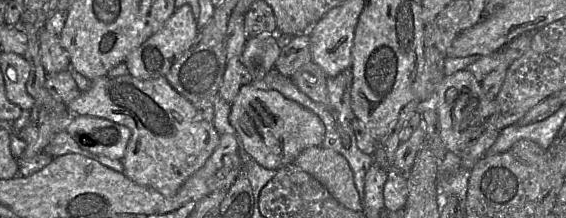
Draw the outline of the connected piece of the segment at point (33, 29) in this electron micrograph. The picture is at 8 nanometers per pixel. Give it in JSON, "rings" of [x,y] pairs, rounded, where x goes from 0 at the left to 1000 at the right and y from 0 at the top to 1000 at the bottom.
{"rings":[[[35,106],[34,119],[35,133],[46,156],[49,179],[49,216],[41,252],[44,275],[53,298],[53,339],[46,381],[46,413],[60,459],[58,491],[51,509],[53,541],[44,583],[32,606],[34,624],[48,661],[48,674],[35,729],[53,729],[74,702],[80,674],[101,615],[113,606],[133,528],[120,505],[115,477],[97,459],[81,408],[80,376],[83,335],[80,330],[72,284],[67,115],[58,115],[55,106]]]}

